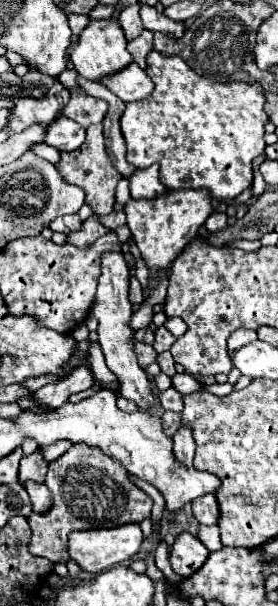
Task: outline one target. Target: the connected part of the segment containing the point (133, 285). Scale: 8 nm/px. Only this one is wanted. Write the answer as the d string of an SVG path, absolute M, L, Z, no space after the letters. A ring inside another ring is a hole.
M130 277L130 293L128 293L130 303L142 303L144 301L144 293L142 293L142 285L136 277Z

